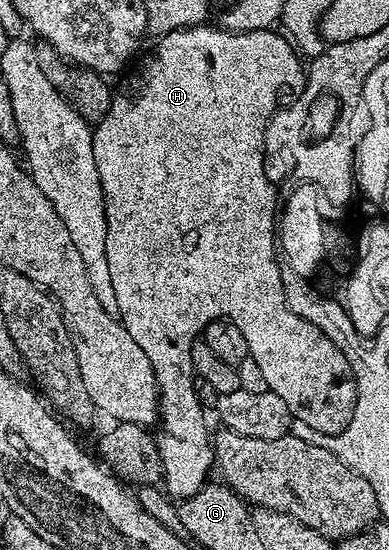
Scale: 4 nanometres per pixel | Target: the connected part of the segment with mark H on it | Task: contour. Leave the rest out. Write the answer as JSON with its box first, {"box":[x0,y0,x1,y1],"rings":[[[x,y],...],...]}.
{"box":[92,24,352,502],"rings":[[[199,24],[193,28],[179,28],[173,32],[168,32],[165,36],[161,36],[155,41],[157,43],[156,49],[154,49],[153,52],[141,62],[140,69],[138,69],[137,72],[121,86],[121,88],[118,88],[118,91],[112,97],[110,110],[95,125],[92,133],[94,162],[98,166],[98,178],[102,182],[102,190],[104,191],[104,209],[106,210],[106,218],[108,219],[108,229],[106,230],[106,263],[110,265],[110,282],[114,282],[114,294],[118,298],[118,319],[120,323],[124,325],[124,329],[130,334],[130,338],[134,338],[134,342],[138,342],[138,346],[142,346],[142,351],[146,353],[146,358],[150,358],[150,366],[154,366],[156,387],[160,390],[158,424],[159,427],[164,427],[164,432],[168,435],[164,437],[161,435],[156,442],[158,450],[160,451],[160,457],[162,458],[162,470],[164,471],[162,488],[169,497],[175,498],[180,502],[193,496],[199,488],[203,488],[206,481],[209,479],[208,471],[210,471],[211,468],[213,471],[214,468],[212,445],[209,437],[204,437],[204,432],[200,429],[200,420],[196,417],[196,408],[192,405],[192,380],[194,381],[194,373],[192,370],[192,345],[196,343],[198,337],[203,333],[205,326],[210,322],[227,318],[234,322],[234,326],[238,326],[238,330],[242,330],[242,335],[245,336],[246,342],[248,343],[248,354],[254,358],[254,362],[258,362],[258,367],[266,374],[266,382],[268,383],[269,389],[274,394],[278,394],[278,398],[282,398],[282,402],[286,402],[286,406],[291,410],[295,419],[306,422],[306,426],[310,426],[313,430],[322,430],[322,434],[330,434],[331,436],[338,434],[340,429],[343,428],[345,424],[349,424],[352,420],[352,413],[349,405],[347,403],[345,405],[340,404],[340,400],[346,399],[347,396],[349,399],[350,396],[350,365],[348,362],[348,355],[340,349],[339,344],[330,342],[328,335],[322,330],[318,330],[318,326],[314,322],[310,322],[307,315],[301,314],[301,316],[299,316],[299,314],[288,305],[290,296],[289,293],[284,291],[282,274],[278,270],[278,262],[276,261],[278,255],[278,197],[276,194],[276,185],[272,183],[269,169],[266,167],[266,156],[264,160],[264,135],[267,134],[268,128],[270,132],[270,125],[273,123],[276,112],[279,111],[283,105],[288,105],[302,95],[306,77],[305,65],[300,65],[301,57],[298,55],[297,49],[294,47],[292,41],[288,39],[287,35],[281,34],[279,31],[277,32],[278,33],[272,28],[250,30],[249,32],[227,32],[226,29],[217,28],[214,24]]]}

